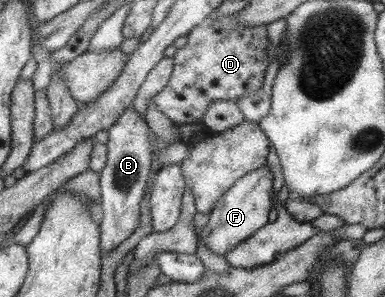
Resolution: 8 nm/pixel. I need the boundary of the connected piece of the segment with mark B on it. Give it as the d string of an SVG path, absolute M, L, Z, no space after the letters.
M132 106L125 109L106 131L107 161L98 173L103 214L99 224L101 255L117 247L138 226L139 202L144 194L145 181L149 177L151 153L154 148L148 136L148 125L142 116L134 112Z

